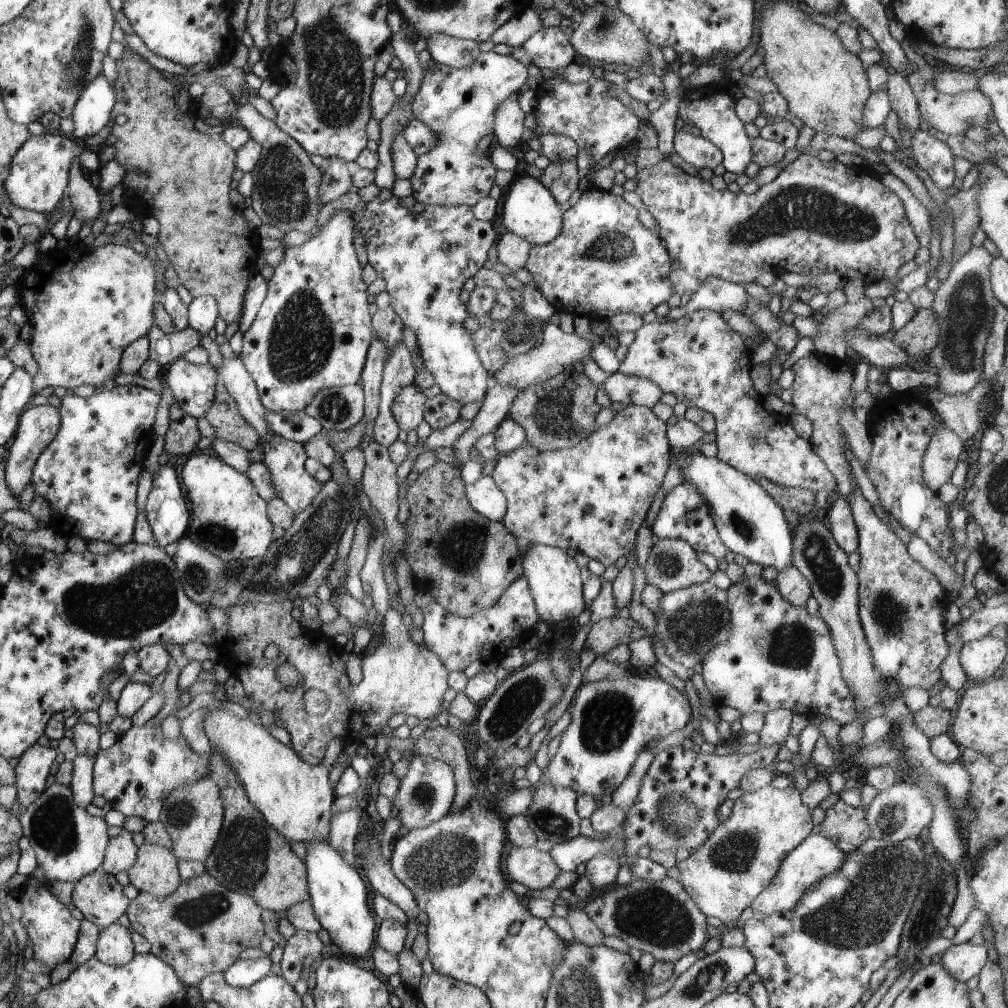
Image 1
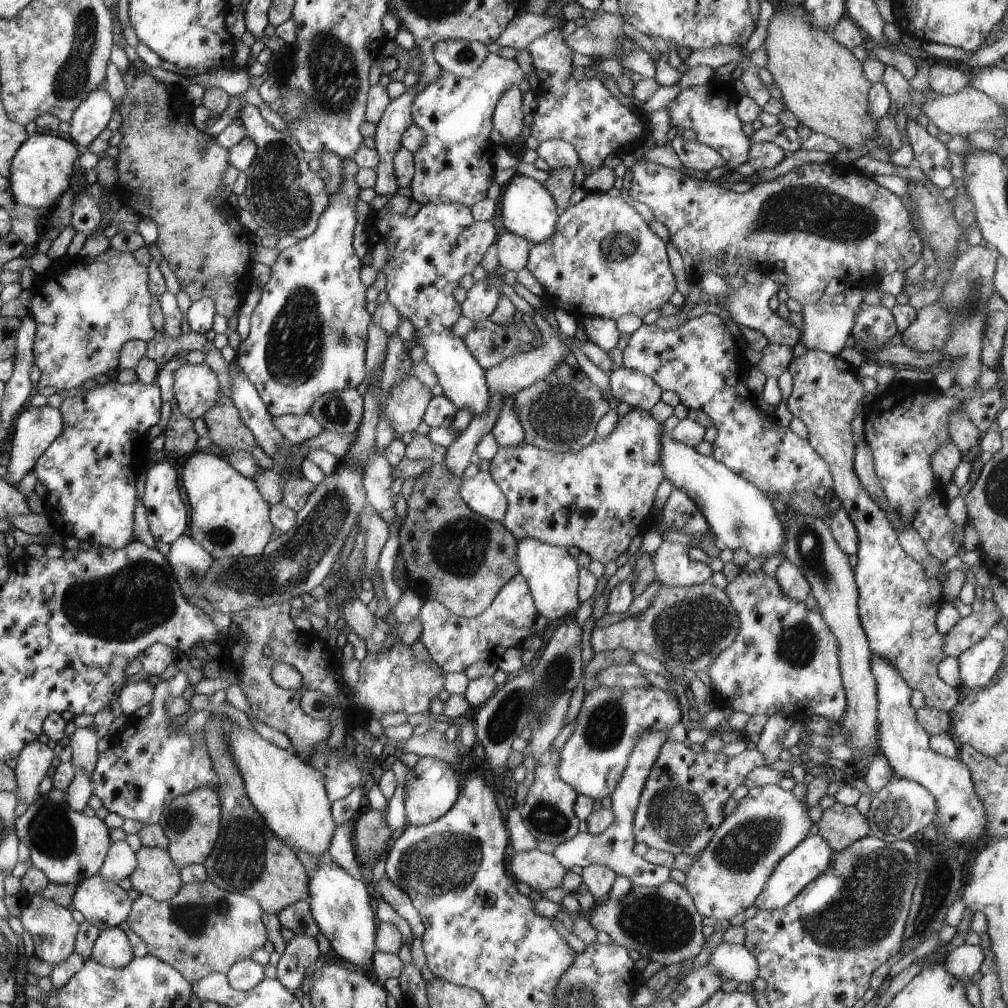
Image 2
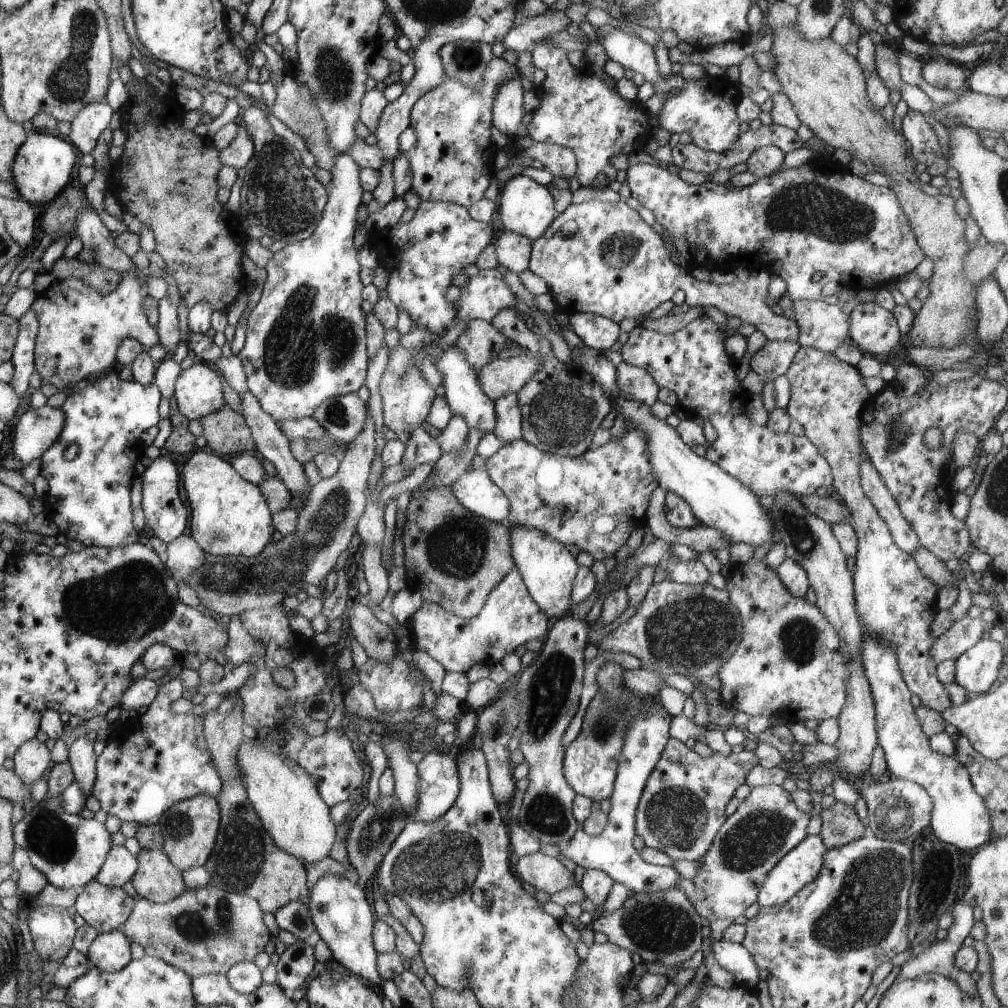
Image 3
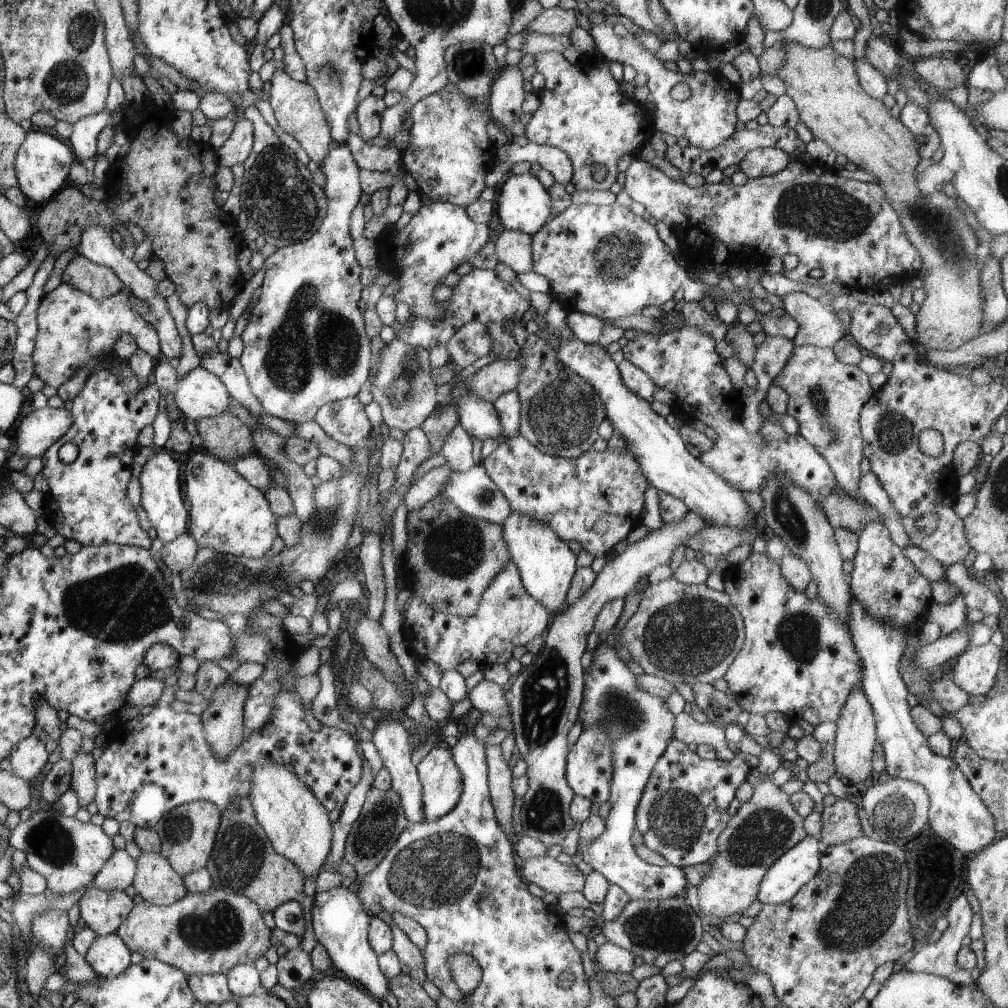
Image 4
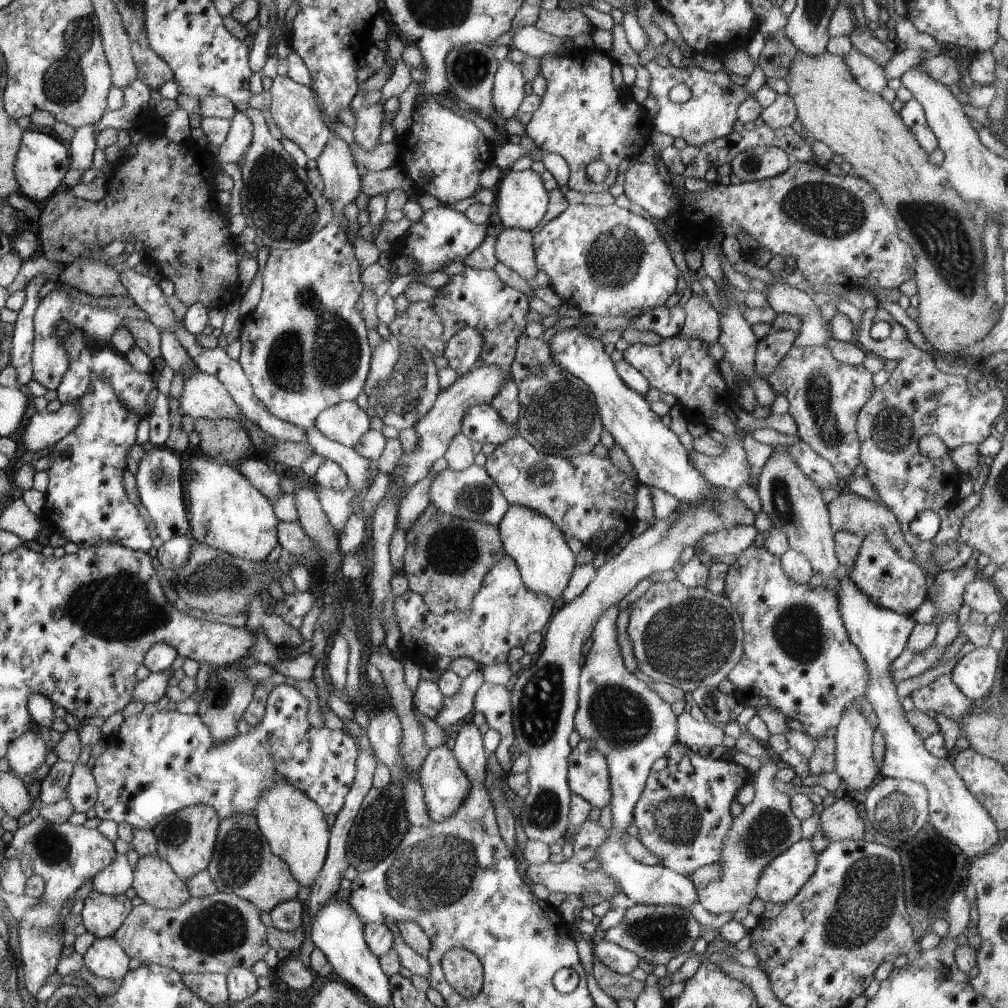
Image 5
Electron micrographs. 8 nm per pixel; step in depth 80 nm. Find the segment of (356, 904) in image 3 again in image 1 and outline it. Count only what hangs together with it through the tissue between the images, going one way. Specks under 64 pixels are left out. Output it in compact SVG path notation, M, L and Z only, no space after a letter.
M327 840L309 844L304 862L307 866L309 901L321 928L328 932L331 942L344 954L354 958L368 956L374 944L376 920L368 904L370 887L366 885L360 869L348 864Z

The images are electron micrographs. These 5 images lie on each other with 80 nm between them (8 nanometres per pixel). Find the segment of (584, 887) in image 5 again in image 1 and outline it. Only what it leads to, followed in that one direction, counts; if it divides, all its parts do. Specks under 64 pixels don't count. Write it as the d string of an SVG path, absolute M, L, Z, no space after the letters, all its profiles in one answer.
M513 847L506 858L506 874L509 880L520 882L532 891L550 888L560 874L550 853L536 847Z

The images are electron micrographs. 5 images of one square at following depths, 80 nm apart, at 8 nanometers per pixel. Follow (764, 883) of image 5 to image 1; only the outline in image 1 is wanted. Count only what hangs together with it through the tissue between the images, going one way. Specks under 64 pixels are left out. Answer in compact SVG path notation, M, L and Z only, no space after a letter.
M810 833L792 852L784 857L771 883L752 901L753 912L769 915L792 910L800 897L815 882L834 873L844 864L846 855L836 846L835 842L832 842L832 839L824 838L824 835L820 833Z

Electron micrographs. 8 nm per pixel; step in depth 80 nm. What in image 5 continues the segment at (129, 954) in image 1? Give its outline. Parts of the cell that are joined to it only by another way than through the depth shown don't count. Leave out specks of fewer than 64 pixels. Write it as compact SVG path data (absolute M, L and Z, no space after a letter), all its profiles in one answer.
M112 936L97 938L83 954L83 966L100 978L116 980L128 973L128 954Z

